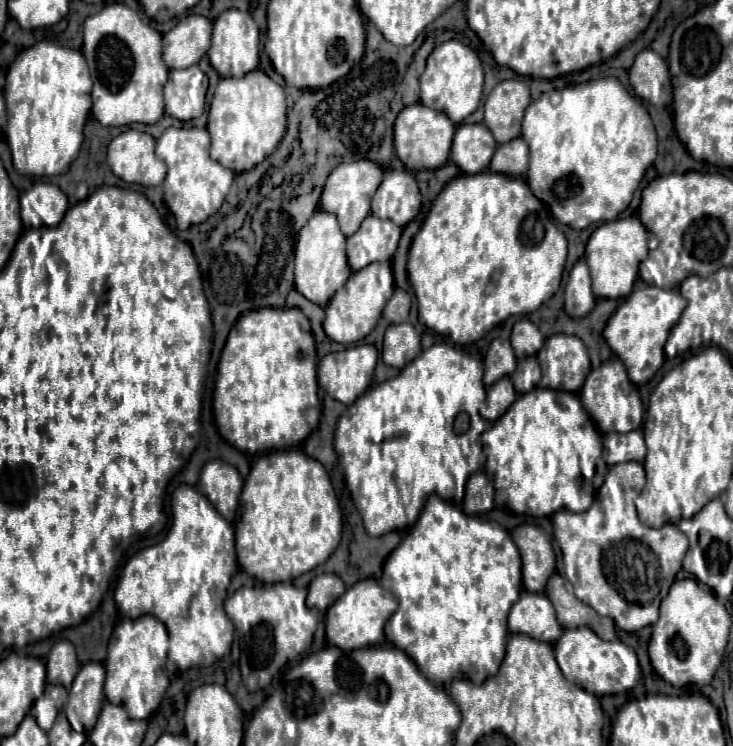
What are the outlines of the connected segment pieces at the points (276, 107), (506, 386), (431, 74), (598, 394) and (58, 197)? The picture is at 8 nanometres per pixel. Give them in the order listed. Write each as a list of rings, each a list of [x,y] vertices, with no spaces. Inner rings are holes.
[[[253,70],[243,78],[219,80],[207,122],[207,132],[211,134],[211,158],[233,172],[251,170],[255,164],[263,162],[283,138],[287,126],[285,110],[283,88],[263,70]]]
[[[501,378],[495,382],[495,386],[487,388],[487,408],[481,408],[481,416],[485,420],[497,420],[507,412],[507,408],[515,402],[517,392],[513,388],[513,382],[507,378]]]
[[[457,40],[443,42],[427,58],[427,68],[421,74],[419,81],[421,104],[447,114],[451,122],[459,124],[469,114],[473,114],[477,110],[477,106],[479,106],[481,92],[483,92],[481,60],[469,46],[465,46],[465,44],[457,42]]]
[[[611,358],[599,368],[591,370],[579,392],[579,398],[591,420],[597,424],[599,432],[631,432],[641,428],[643,424],[643,404],[639,398],[639,390],[627,378],[625,366],[619,358]]]
[[[37,182],[20,197],[20,217],[25,228],[57,226],[65,210],[67,196],[55,184]]]

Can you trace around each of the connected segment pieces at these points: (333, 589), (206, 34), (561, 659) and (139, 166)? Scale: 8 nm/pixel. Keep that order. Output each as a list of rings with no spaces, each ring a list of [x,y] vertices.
[[[321,574],[309,584],[307,606],[317,606],[321,612],[325,612],[343,592],[345,584],[337,574]]]
[[[189,14],[163,36],[163,60],[169,68],[197,64],[211,44],[213,22],[199,14]]]
[[[587,626],[575,630],[563,630],[561,638],[555,642],[555,658],[567,680],[585,688],[587,692],[593,692],[595,696],[621,694],[633,688],[641,674],[637,656],[629,646],[625,646],[621,640],[613,640],[613,642],[601,640]]]
[[[127,130],[107,146],[107,164],[115,176],[125,182],[159,186],[167,166],[155,156],[155,138],[147,132]]]

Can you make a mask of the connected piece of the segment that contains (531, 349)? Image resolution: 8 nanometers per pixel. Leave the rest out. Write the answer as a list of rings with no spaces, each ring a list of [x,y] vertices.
[[[529,320],[515,322],[513,332],[511,332],[511,346],[513,346],[517,358],[535,356],[541,350],[543,342],[545,342],[545,338],[533,322],[529,322]]]

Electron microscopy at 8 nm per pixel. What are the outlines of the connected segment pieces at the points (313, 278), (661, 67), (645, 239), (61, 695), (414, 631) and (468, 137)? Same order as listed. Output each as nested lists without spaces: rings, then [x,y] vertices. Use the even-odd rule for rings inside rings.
[[[317,210],[309,222],[299,232],[299,240],[295,244],[294,284],[295,288],[313,304],[327,306],[335,290],[339,290],[351,274],[345,256],[345,236],[337,226],[337,218],[327,214],[325,210]]]
[[[641,50],[629,68],[629,84],[649,104],[663,108],[673,100],[667,62],[653,50]]]
[[[621,218],[601,224],[589,238],[585,248],[585,262],[593,280],[593,294],[599,298],[625,298],[631,294],[638,277],[639,262],[649,252],[649,232],[635,218]]]
[[[46,685],[43,695],[33,704],[31,714],[39,722],[43,730],[53,726],[55,716],[62,710],[63,700],[66,698],[67,689],[60,685]]]
[[[431,494],[429,500],[425,502],[425,508],[419,516],[419,520],[415,522],[415,526],[411,528],[411,532],[405,536],[405,540],[389,554],[383,573],[381,576],[381,586],[385,590],[391,590],[391,594],[395,594],[399,608],[397,612],[389,618],[387,626],[385,626],[385,636],[389,642],[393,642],[397,648],[405,650],[407,656],[419,666],[421,674],[433,682],[439,682],[439,686],[443,682],[449,682],[453,678],[471,678],[471,682],[481,684],[483,680],[487,680],[489,676],[495,676],[499,672],[499,666],[503,662],[505,656],[505,640],[507,640],[507,614],[513,606],[513,602],[519,598],[521,592],[521,556],[519,550],[515,546],[515,542],[511,540],[509,532],[503,530],[501,526],[497,526],[494,521],[481,519],[479,516],[465,514],[459,507],[455,507],[450,502],[441,500],[439,496]]]
[[[461,124],[451,146],[451,162],[465,174],[479,174],[487,170],[497,148],[495,138],[485,124]]]

